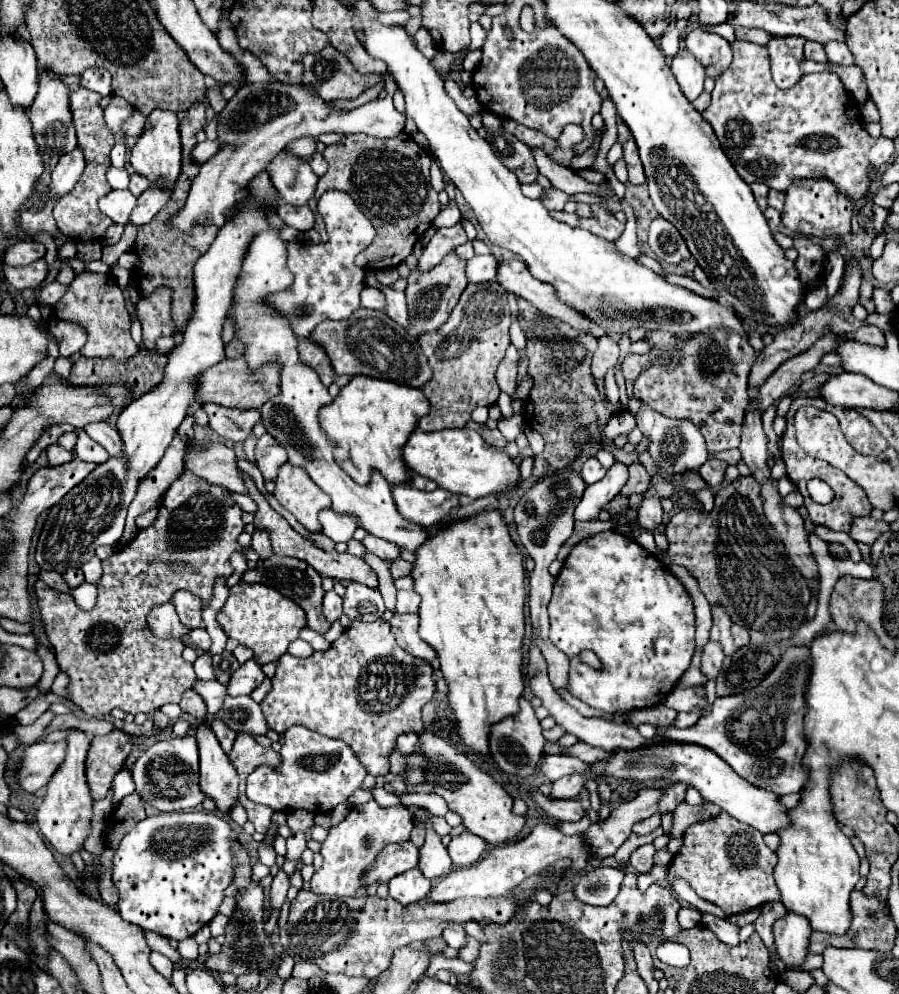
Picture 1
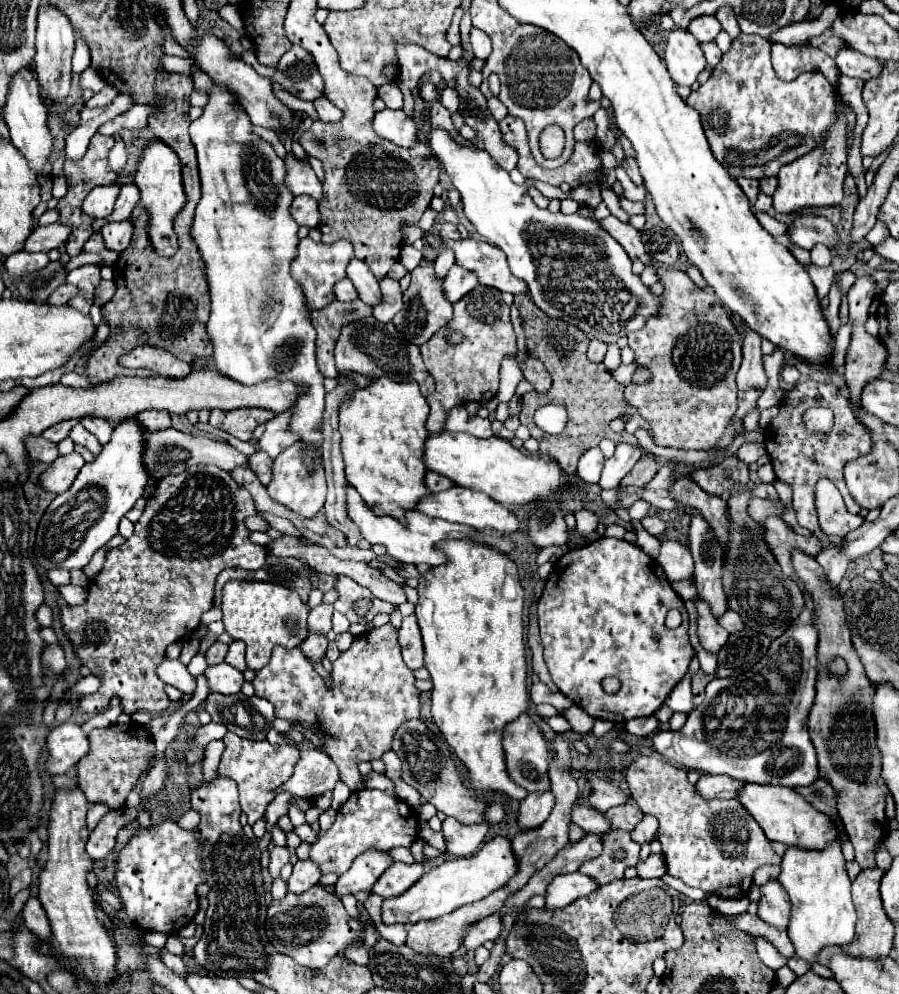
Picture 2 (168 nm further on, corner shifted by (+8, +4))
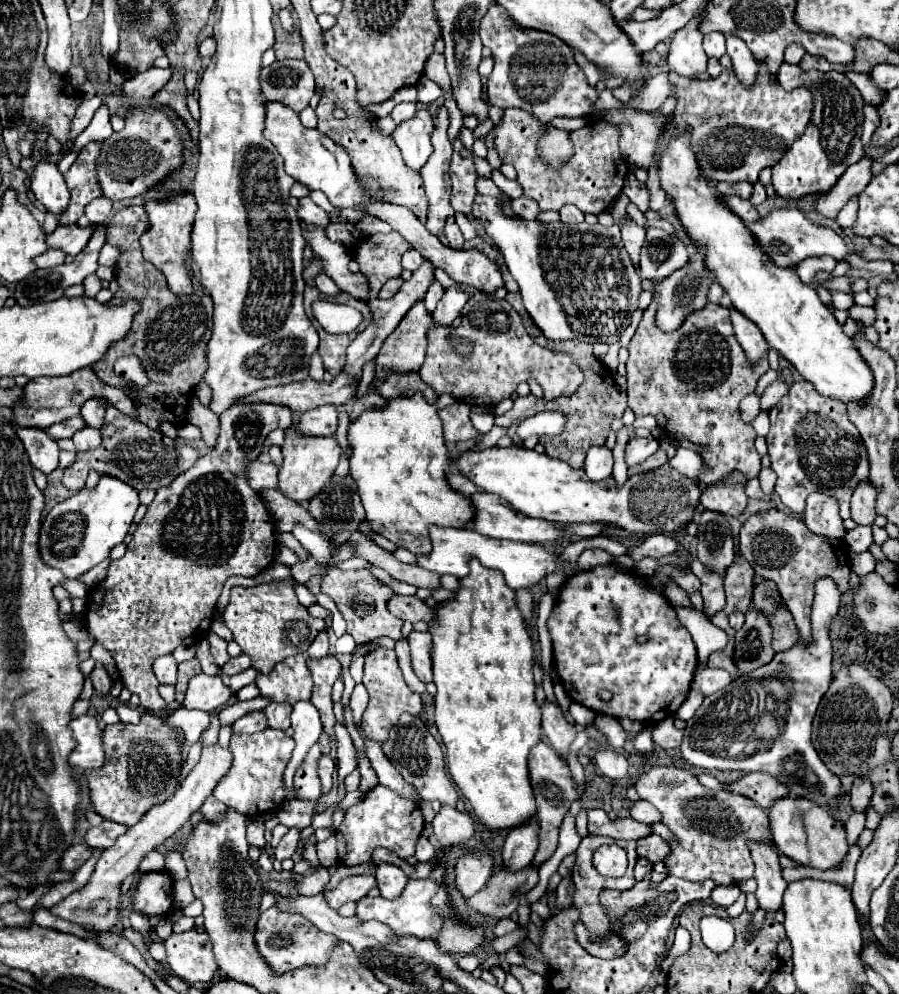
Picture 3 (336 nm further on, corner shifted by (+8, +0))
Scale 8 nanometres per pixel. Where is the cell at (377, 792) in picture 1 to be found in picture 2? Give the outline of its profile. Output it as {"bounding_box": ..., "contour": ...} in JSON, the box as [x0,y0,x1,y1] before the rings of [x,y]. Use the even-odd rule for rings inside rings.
{"bounding_box":[252,623,420,791],"contour":[[[386,623],[378,629],[356,635],[350,649],[340,653],[340,657],[332,663],[330,681],[332,681],[332,687],[328,687],[326,681],[320,675],[316,675],[316,671],[312,669],[310,661],[306,659],[306,655],[302,653],[300,647],[294,647],[294,649],[274,647],[268,665],[264,665],[256,673],[252,685],[254,685],[258,697],[264,697],[274,705],[276,717],[300,721],[304,729],[318,735],[318,739],[322,741],[322,751],[328,753],[334,759],[334,763],[338,765],[340,779],[350,787],[350,791],[360,791],[366,785],[358,771],[358,765],[362,761],[382,759],[382,753],[386,753],[392,747],[396,729],[404,721],[418,717],[418,713],[420,713],[420,703],[418,703],[420,691],[414,685],[416,677],[412,675],[412,669],[408,669],[406,663],[402,661],[394,625]]]}

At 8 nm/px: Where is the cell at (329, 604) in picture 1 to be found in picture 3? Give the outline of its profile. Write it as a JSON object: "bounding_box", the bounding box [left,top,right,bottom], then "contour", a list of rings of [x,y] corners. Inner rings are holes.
{"bounding_box":[306,631,328,659],"contour":[[[322,631],[314,643],[310,645],[310,649],[306,651],[308,653],[308,659],[322,659],[326,653],[328,653],[328,635]]]}

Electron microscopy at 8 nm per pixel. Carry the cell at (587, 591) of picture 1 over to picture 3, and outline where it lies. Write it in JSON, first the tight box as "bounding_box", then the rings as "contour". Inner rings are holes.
{"bounding_box":[548,565,696,723],"contour":[[[602,565],[590,571],[578,573],[564,583],[558,603],[548,619],[548,629],[554,645],[554,669],[564,685],[568,697],[592,711],[606,713],[610,717],[622,719],[640,719],[646,723],[658,723],[666,717],[672,717],[684,703],[690,683],[696,671],[696,647],[692,647],[692,637],[676,619],[672,619],[672,607],[656,595],[644,595],[636,587],[630,571],[624,571],[616,565]],[[614,611],[620,611],[620,617],[614,617]],[[644,635],[646,643],[636,643],[636,637]],[[600,689],[610,689],[614,697],[602,701],[598,697]]]}

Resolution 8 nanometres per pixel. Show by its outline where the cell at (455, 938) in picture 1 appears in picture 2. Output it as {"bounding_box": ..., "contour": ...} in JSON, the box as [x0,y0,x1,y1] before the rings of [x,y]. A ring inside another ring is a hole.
{"bounding_box":[462,917,502,951],"contour":[[[486,917],[484,921],[476,921],[472,923],[466,933],[464,933],[464,939],[462,939],[462,947],[468,949],[468,951],[474,951],[476,947],[484,945],[486,941],[496,941],[498,935],[502,933],[500,931],[500,919],[492,919],[492,917]]]}

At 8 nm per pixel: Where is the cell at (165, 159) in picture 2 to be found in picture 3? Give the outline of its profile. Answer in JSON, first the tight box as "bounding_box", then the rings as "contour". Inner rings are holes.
{"bounding_box":[140,193,196,295],"contour":[[[184,193],[184,195],[176,195],[170,197],[168,201],[162,203],[146,203],[146,213],[150,217],[150,229],[142,235],[140,243],[144,249],[144,259],[150,261],[152,265],[156,265],[166,281],[168,287],[174,295],[192,295],[192,273],[186,267],[186,261],[190,257],[190,249],[192,249],[192,241],[190,241],[190,233],[192,233],[192,225],[194,225],[194,213],[196,213],[196,201],[192,193]]]}

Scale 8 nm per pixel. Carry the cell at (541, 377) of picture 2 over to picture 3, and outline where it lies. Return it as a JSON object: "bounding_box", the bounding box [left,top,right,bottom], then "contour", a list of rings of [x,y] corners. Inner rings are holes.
{"bounding_box":[418,293,584,407],"contour":[[[492,293],[472,295],[462,309],[462,325],[452,327],[450,333],[430,333],[428,331],[426,361],[420,367],[418,375],[438,395],[450,393],[458,401],[464,401],[472,407],[476,407],[476,405],[494,407],[502,399],[508,399],[516,391],[518,383],[528,381],[528,379],[536,379],[540,383],[540,387],[544,389],[544,399],[548,399],[548,401],[558,399],[558,397],[568,397],[582,385],[582,379],[584,379],[576,359],[572,359],[566,353],[554,353],[550,349],[536,345],[532,341],[532,337],[526,333],[516,309],[506,299],[498,299]]]}

